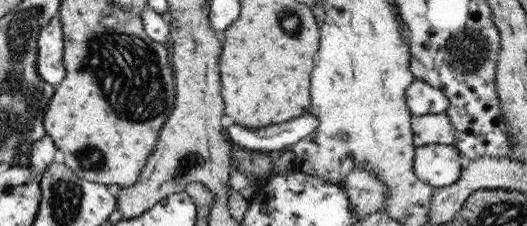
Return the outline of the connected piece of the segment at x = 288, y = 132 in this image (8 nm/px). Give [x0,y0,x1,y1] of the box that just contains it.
[226,112,317,152]

